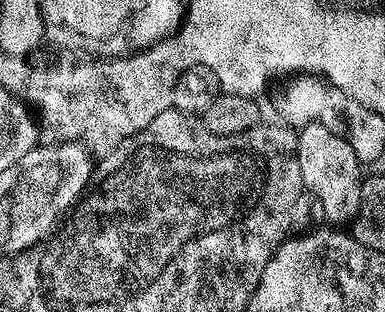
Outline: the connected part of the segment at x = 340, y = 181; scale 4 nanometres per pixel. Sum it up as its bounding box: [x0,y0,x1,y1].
[298,121,364,227]

